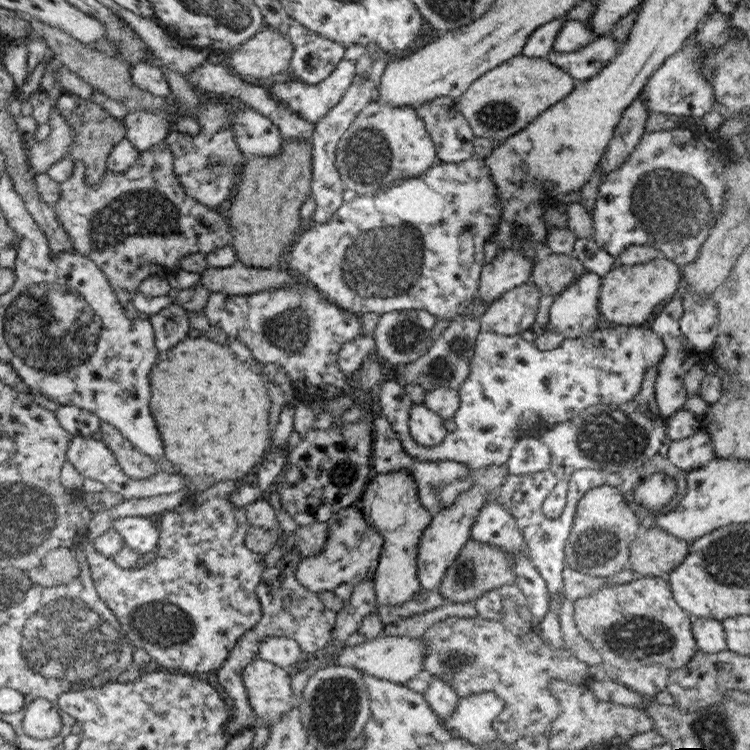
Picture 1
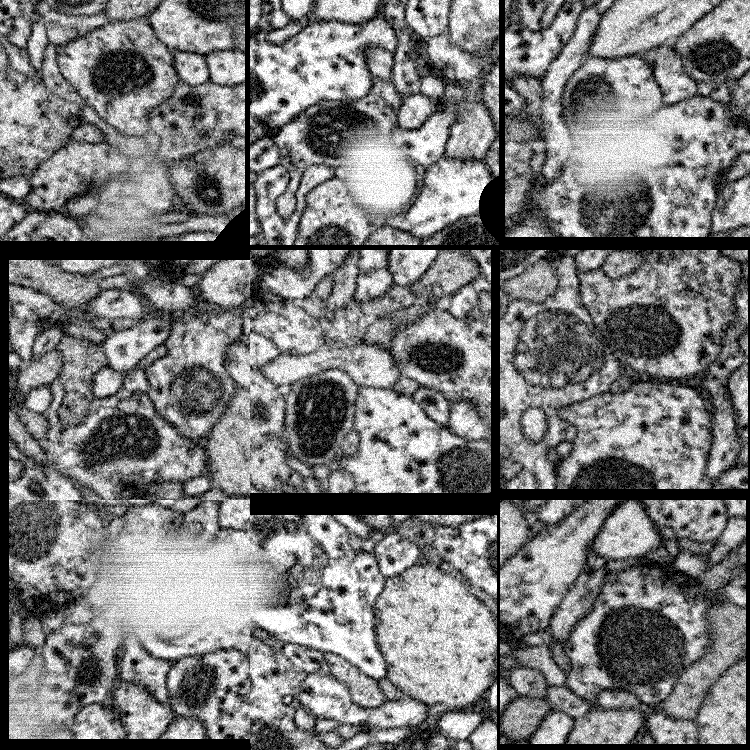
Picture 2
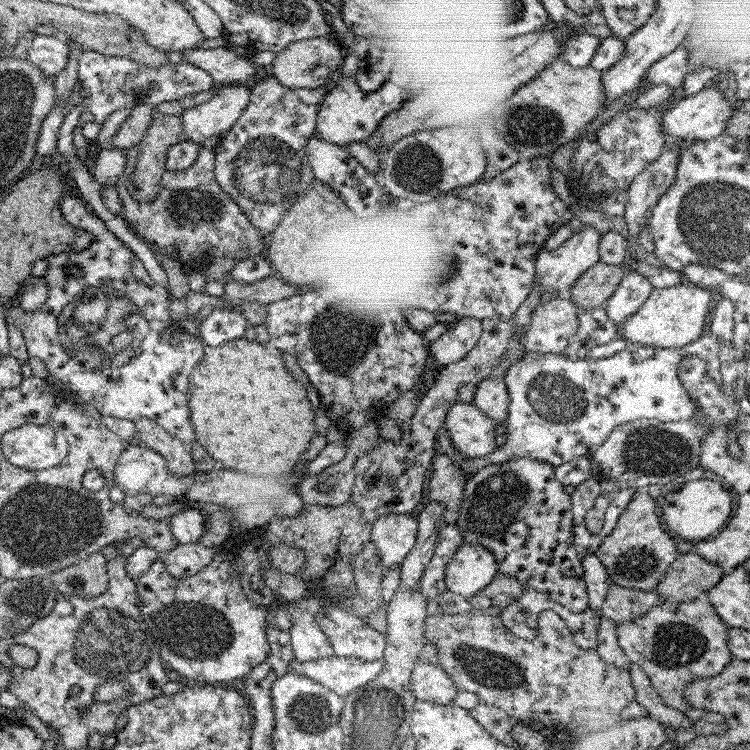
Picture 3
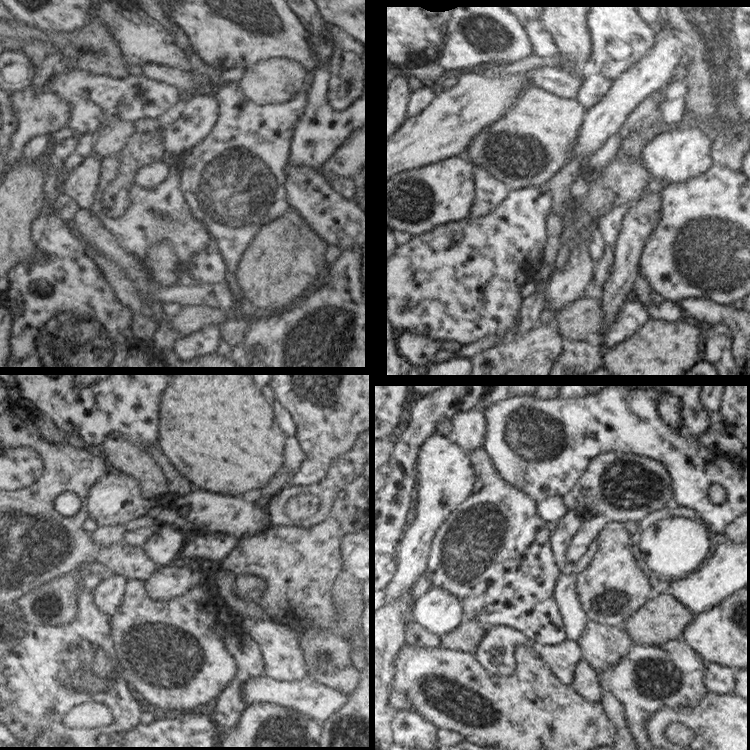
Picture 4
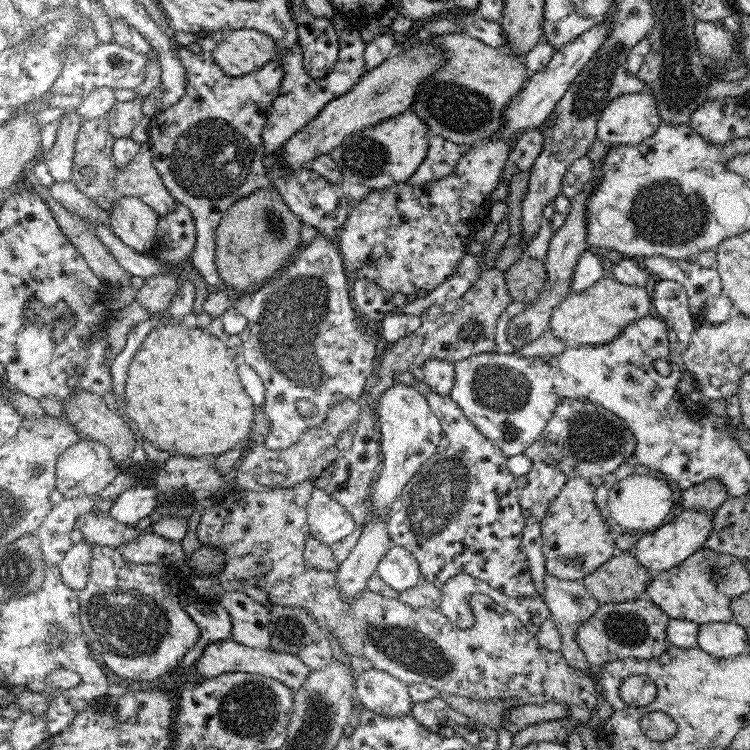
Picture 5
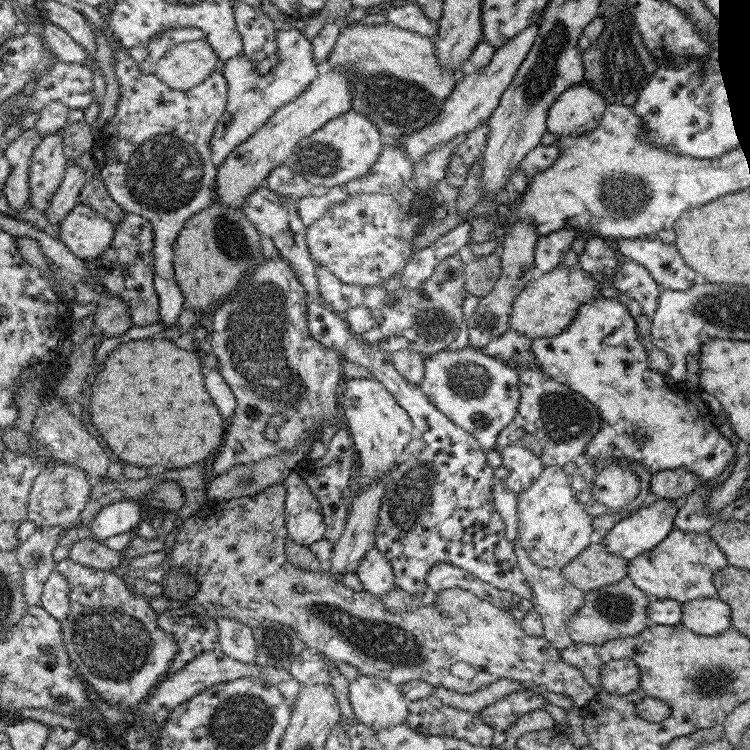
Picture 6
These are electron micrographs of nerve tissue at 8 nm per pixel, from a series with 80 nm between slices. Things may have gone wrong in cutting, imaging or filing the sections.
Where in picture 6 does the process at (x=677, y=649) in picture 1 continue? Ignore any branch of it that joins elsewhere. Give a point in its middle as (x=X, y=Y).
(x=617, y=611)

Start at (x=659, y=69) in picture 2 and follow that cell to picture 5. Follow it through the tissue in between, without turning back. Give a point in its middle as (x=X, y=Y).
(x=444, y=155)

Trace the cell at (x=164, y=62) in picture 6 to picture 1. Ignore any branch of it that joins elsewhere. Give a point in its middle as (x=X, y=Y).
(x=264, y=56)

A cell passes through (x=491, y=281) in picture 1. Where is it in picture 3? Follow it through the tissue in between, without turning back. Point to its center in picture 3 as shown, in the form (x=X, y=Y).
(x=555, y=270)

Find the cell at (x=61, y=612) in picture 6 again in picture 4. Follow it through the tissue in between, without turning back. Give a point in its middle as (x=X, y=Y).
(x=109, y=595)

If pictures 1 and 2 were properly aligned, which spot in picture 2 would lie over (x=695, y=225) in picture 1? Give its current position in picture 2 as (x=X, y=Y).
(x=664, y=664)

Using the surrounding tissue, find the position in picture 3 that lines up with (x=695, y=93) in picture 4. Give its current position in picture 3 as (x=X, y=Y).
(x=703, y=61)

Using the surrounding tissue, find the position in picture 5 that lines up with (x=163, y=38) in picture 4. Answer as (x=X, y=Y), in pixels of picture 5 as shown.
(x=139, y=8)

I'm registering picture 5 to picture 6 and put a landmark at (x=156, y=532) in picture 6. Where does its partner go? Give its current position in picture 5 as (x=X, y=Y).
(x=178, y=518)

